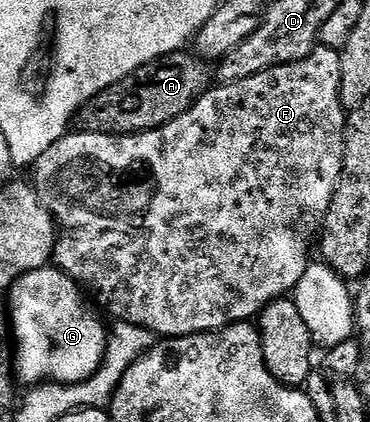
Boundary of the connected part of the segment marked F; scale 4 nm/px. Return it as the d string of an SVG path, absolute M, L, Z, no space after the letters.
M318 46L310 56L299 62L280 64L271 70L251 74L251 78L243 78L234 84L222 83L210 87L205 95L194 102L191 110L150 132L137 132L133 136L108 136L80 130L70 131L59 142L55 142L51 150L42 154L31 168L31 183L37 190L37 196L61 227L57 244L53 248L52 263L66 272L82 289L88 290L92 303L102 313L110 312L114 321L145 328L157 338L218 332L228 324L240 324L260 317L266 304L292 293L303 277L311 263L309 247L312 244L314 247L315 237L320 233L321 224L331 206L331 198L343 170L347 112L341 106L340 85L340 51Z

